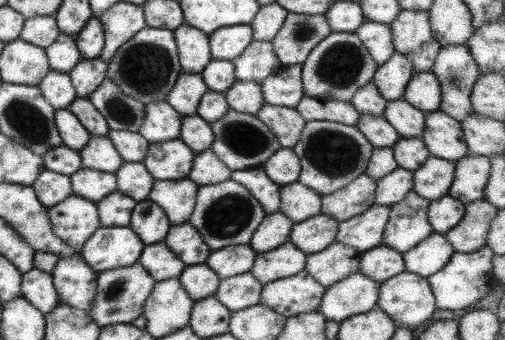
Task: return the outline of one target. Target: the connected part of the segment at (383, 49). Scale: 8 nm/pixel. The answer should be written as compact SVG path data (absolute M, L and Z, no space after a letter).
M364 20L353 32L368 50L373 62L381 66L394 52L391 30L386 24Z

